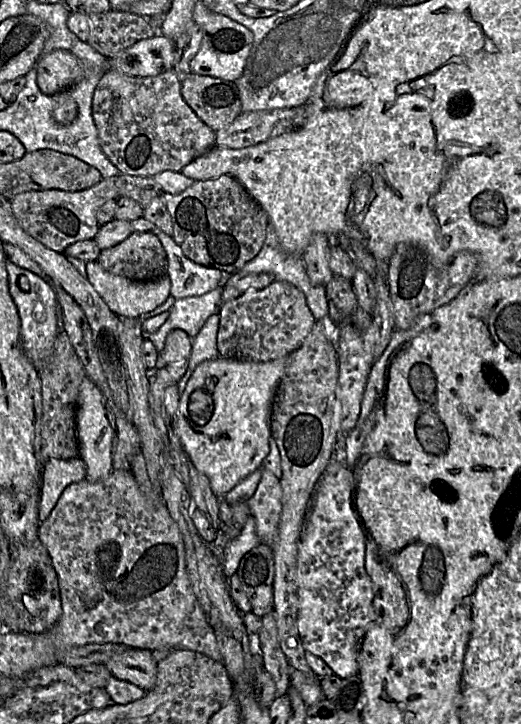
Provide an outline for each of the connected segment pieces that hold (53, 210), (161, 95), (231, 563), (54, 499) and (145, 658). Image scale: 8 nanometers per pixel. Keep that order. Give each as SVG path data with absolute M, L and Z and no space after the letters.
M115 178L102 179L97 185L75 192L61 190L29 191L10 200L13 214L22 229L47 248L64 252L65 249L83 240L94 239L100 229L96 212L108 200L120 197Z
M108 69L98 82L92 99L92 117L101 149L120 174L154 176L182 168L216 145L215 132L187 105L181 95L181 82L173 69L156 76L135 77Z
M251 517L241 533L231 540L224 550L222 560L224 575L229 578L236 573L242 557L260 543L260 539L256 534L254 519Z
M79 457L67 460L50 459L40 474L39 523L49 517L64 490L86 477L86 464Z
M127 647L105 664L113 677L135 684L145 691L150 691L156 684L157 666L150 650L132 647Z

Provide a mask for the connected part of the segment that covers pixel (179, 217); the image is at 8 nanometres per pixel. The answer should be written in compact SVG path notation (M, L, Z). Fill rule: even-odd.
M233 177L195 181L177 195L161 194L173 224L172 238L193 262L233 275L261 250L268 216Z

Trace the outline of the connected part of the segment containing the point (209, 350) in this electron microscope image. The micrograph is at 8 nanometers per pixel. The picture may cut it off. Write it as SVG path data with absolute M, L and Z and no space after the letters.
M212 314L197 336L192 340L192 349L189 360L187 361L187 370L177 384L179 394L183 392L191 374L200 363L206 360L213 360L219 356L217 350L219 320L218 314Z

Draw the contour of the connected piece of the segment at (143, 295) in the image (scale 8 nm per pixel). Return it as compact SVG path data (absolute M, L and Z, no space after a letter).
M97 260L86 263L86 277L108 307L120 317L139 318L163 304L170 296L171 279L169 275L161 278L138 282L115 275L105 270Z

